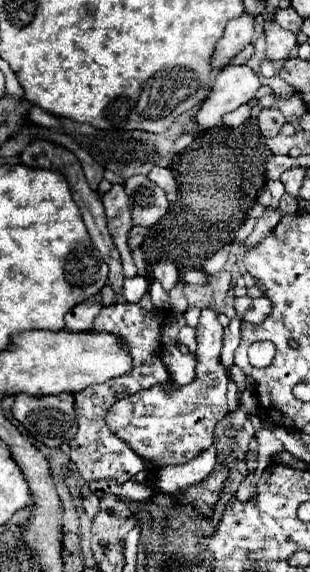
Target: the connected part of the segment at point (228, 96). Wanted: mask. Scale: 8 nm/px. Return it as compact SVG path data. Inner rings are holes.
M247 64L225 66L213 82L211 96L203 102L197 114L199 126L201 128L221 126L223 124L221 116L231 110L237 110L241 104L251 102L259 86L261 86L259 74Z

